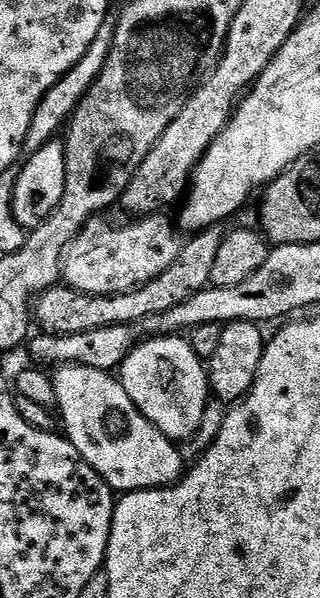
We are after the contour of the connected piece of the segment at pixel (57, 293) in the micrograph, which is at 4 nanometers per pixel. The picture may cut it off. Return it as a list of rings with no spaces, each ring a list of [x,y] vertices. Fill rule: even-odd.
[[[217,223],[205,231],[198,232],[181,249],[176,263],[144,286],[127,294],[112,296],[85,295],[73,288],[58,285],[42,294],[34,306],[34,320],[44,334],[74,335],[94,331],[97,328],[114,327],[119,324],[141,322],[152,315],[160,315],[183,301],[190,300],[197,292],[210,286],[222,241],[228,234],[226,224]]]

